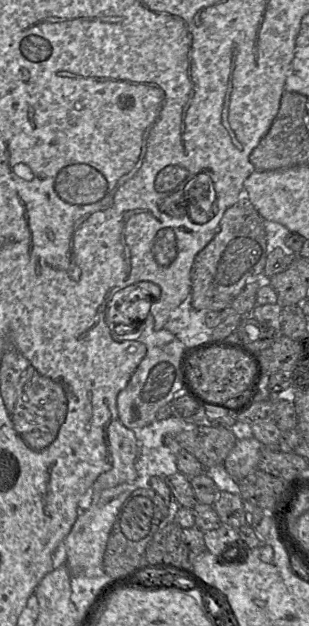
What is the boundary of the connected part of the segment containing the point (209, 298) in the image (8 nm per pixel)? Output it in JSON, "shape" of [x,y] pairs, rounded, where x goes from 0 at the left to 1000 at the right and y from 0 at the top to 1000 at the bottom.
{"shape":[[[786,300],[786,316],[754,329],[744,329],[741,332],[731,334],[712,355],[709,369],[699,372],[689,382],[673,388],[673,391],[660,395],[631,411],[621,427],[621,482],[618,482],[621,490],[634,495],[650,495],[650,497],[715,498],[722,494],[748,489],[748,484],[757,479],[757,476],[780,466],[780,463],[790,460],[790,457],[803,452],[806,447],[822,447],[825,444],[848,444],[861,411],[864,411],[861,395],[864,395],[864,385],[861,385],[861,371],[854,363],[854,350],[832,339],[832,335],[812,327],[812,324],[790,315],[790,300]]]}

